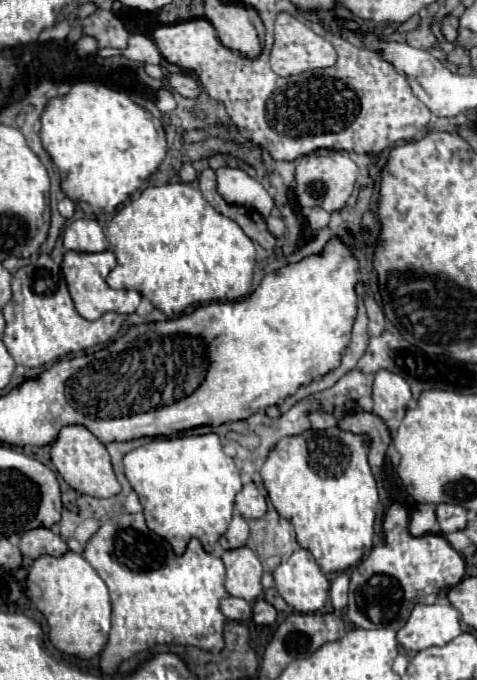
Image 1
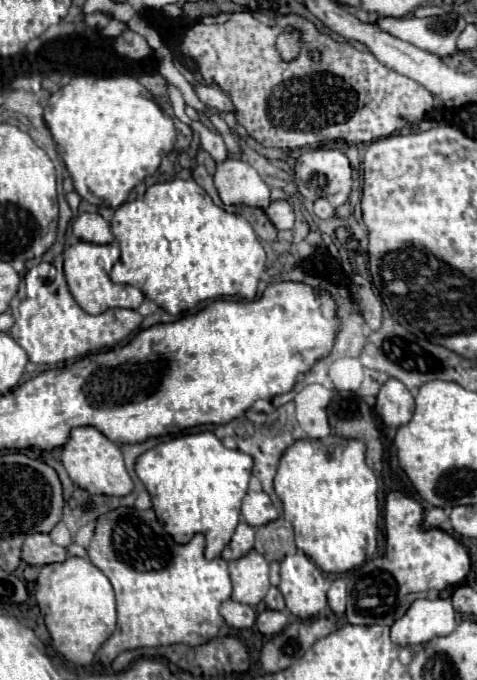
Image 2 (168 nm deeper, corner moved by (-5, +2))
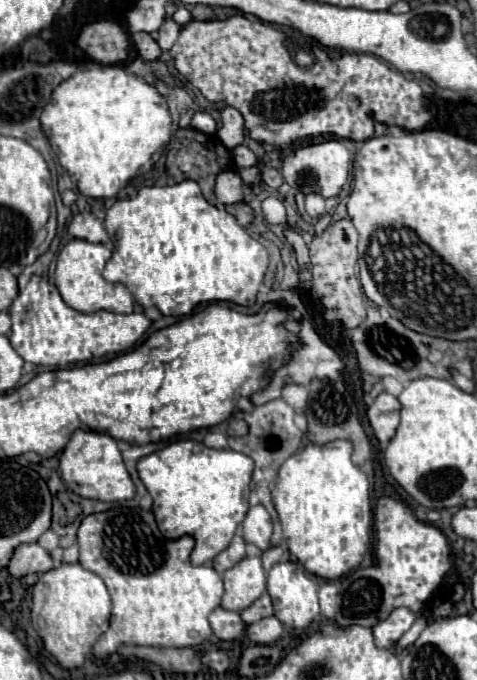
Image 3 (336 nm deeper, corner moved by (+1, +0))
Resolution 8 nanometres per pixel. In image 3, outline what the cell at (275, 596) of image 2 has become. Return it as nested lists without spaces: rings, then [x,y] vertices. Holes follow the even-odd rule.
[[[264,593],[258,601],[254,601],[248,609],[244,609],[240,615],[242,615],[242,621],[244,623],[254,623],[254,621],[260,621],[260,619],[264,619],[264,617],[270,617],[274,613],[274,609],[272,609],[272,601],[270,601],[270,595],[268,593]]]

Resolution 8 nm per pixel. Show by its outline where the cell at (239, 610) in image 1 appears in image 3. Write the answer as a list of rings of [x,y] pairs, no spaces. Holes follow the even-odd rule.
[[[222,607],[214,609],[210,613],[208,621],[210,621],[210,627],[212,627],[214,635],[218,639],[224,639],[224,641],[236,639],[244,631],[244,627],[246,627],[244,621],[242,621],[242,617],[240,617],[240,613],[228,611],[228,609],[222,609]]]

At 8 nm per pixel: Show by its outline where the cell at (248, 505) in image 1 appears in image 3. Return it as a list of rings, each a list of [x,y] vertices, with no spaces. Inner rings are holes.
[[[254,505],[248,509],[244,521],[242,521],[242,537],[248,543],[254,543],[262,551],[268,549],[270,545],[270,535],[272,535],[272,519],[270,513],[262,505]]]

